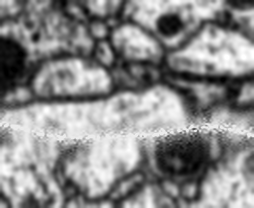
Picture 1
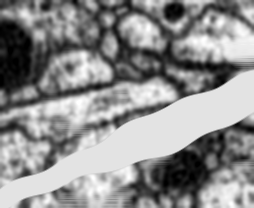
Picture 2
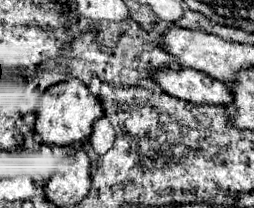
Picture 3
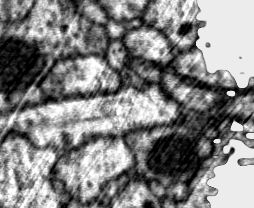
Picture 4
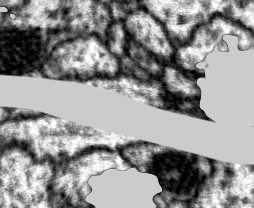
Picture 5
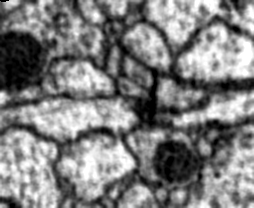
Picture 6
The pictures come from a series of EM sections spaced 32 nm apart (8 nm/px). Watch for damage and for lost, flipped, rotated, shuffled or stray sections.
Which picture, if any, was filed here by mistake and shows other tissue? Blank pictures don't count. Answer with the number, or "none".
3

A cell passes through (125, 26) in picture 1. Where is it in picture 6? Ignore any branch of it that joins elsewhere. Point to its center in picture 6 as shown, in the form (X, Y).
(142, 41)

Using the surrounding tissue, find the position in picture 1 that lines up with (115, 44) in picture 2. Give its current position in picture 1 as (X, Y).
(111, 54)

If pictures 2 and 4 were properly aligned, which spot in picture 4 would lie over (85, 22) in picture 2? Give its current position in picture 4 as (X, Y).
(89, 32)

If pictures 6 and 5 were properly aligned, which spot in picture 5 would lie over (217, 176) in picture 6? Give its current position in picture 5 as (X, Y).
(216, 197)

